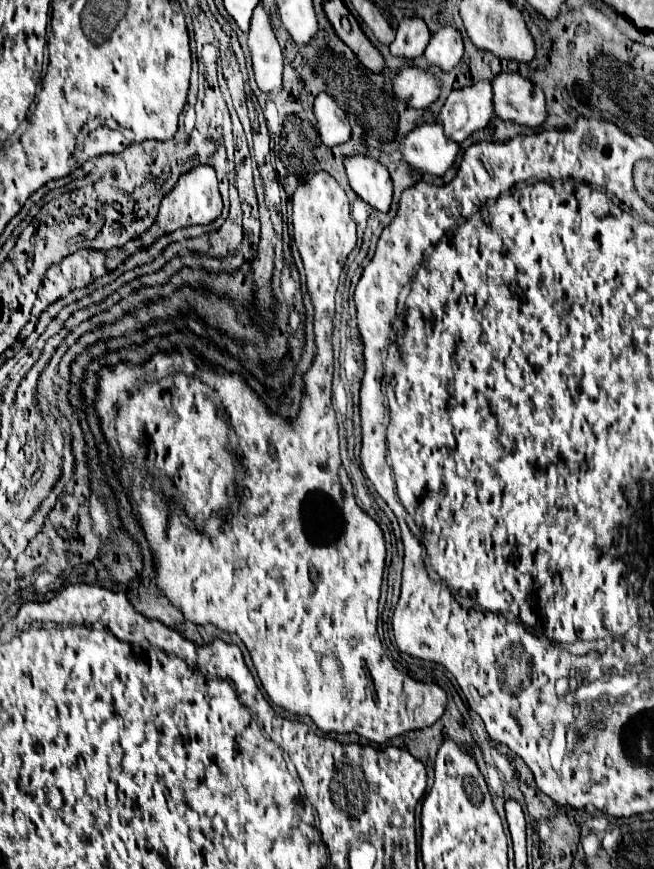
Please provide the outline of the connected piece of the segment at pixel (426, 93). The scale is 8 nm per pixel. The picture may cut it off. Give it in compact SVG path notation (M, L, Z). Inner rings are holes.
M403 67L397 75L393 75L393 85L395 93L411 103L413 109L429 107L439 97L435 75L419 67Z

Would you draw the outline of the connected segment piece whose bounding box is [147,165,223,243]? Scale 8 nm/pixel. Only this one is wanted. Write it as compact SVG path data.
M199 165L199 167L191 169L189 173L181 175L177 185L173 187L173 191L163 197L161 209L159 209L159 221L155 221L157 225L151 227L151 233L147 235L147 239L153 243L161 235L167 235L167 233L173 233L175 229L185 227L185 223L187 225L211 223L221 215L221 209L223 209L223 203L221 203L215 171L209 165Z

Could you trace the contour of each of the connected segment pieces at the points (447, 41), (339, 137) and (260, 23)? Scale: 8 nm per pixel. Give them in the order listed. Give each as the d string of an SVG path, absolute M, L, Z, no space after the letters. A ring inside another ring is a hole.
M443 27L431 35L431 41L425 49L429 65L439 67L441 71L451 71L463 57L463 37L455 27Z
M317 95L315 117L319 121L319 137L327 147L341 145L351 137L351 125L347 121L347 115L329 95Z
M257 5L251 29L249 29L249 49L253 55L255 83L263 93L277 93L281 87L283 73L283 53L269 25L269 15L263 5Z

